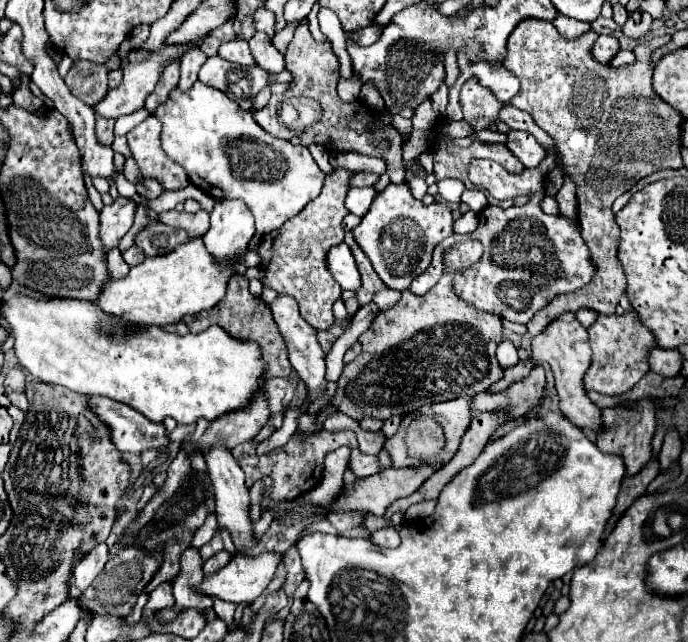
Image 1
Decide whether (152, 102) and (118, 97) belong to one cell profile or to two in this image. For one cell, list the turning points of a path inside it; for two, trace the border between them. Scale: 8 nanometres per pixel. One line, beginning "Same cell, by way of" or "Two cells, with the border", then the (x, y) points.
Two cells, with the border (144, 107), (146, 97), (151, 92), (154, 92), (154, 89), (158, 84), (159, 78), (161, 77), (163, 70), (169, 64), (180, 61)

